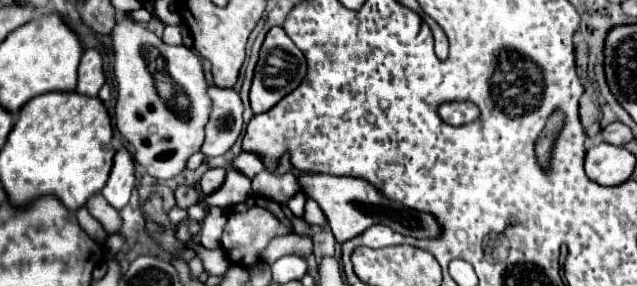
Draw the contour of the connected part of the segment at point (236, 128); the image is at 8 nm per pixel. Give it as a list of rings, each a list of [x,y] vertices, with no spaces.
[[[212,85],[208,89],[212,97],[212,117],[206,125],[206,139],[202,153],[206,157],[218,157],[230,151],[242,133],[242,101],[234,89],[220,89]]]

